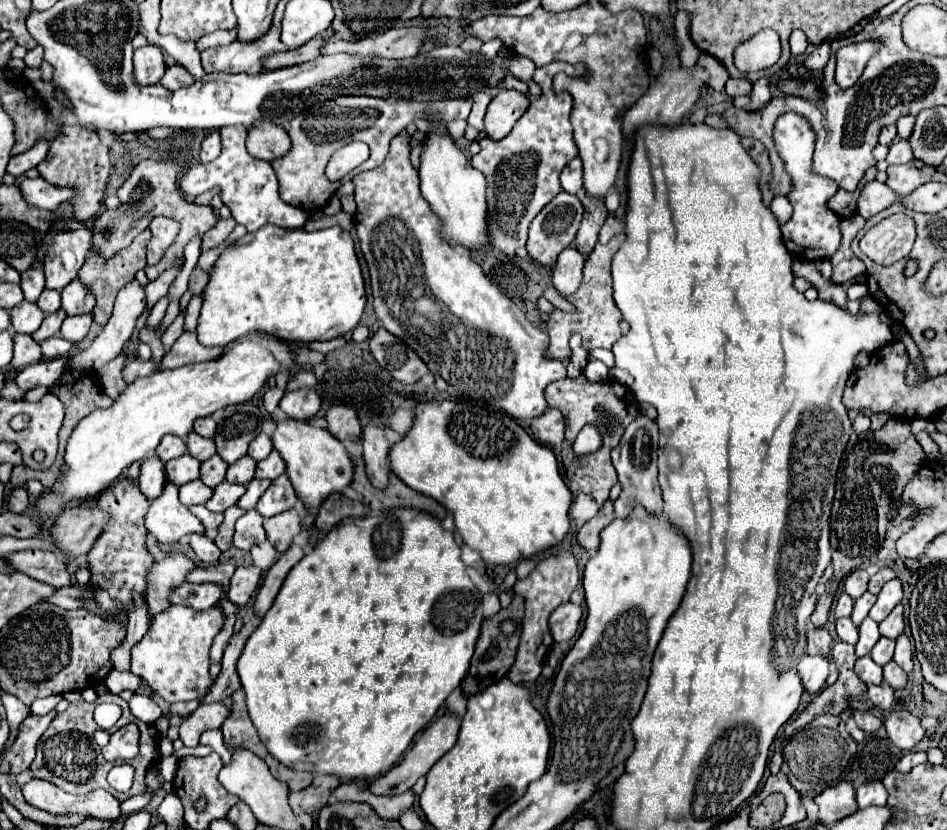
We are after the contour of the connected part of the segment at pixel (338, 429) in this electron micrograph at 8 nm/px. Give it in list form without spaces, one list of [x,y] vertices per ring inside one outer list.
[[[333,405],[327,415],[327,429],[331,435],[335,435],[339,441],[357,441],[361,437],[361,425],[357,419],[357,413],[349,405]]]

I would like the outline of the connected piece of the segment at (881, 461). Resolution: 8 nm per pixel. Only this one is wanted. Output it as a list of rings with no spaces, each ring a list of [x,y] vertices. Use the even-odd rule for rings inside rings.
[[[893,417],[879,431],[871,431],[871,435],[851,435],[837,473],[837,491],[831,511],[831,547],[835,573],[827,583],[827,591],[819,597],[817,609],[811,617],[811,625],[815,629],[825,627],[839,581],[853,567],[869,561],[883,545],[885,531],[889,527],[891,517],[895,515],[897,497],[901,495],[905,481],[913,477],[921,461],[925,461],[925,453],[915,441],[909,429],[909,421],[905,419]],[[873,473],[883,475],[883,485],[875,479]]]

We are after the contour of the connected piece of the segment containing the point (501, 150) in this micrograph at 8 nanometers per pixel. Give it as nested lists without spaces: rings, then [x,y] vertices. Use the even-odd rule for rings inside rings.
[[[549,63],[539,67],[533,79],[541,85],[541,97],[533,99],[527,113],[517,121],[515,129],[509,137],[501,141],[493,141],[483,137],[479,141],[481,153],[473,155],[471,165],[481,171],[487,179],[487,205],[489,205],[489,243],[491,247],[503,251],[505,255],[513,257],[517,249],[525,247],[527,243],[527,229],[533,217],[557,195],[561,193],[559,175],[563,167],[575,157],[575,141],[573,129],[569,123],[571,113],[571,97],[569,93],[553,93],[551,79],[557,73],[567,73],[573,77],[585,75],[583,65],[569,65],[569,63]],[[519,183],[535,183],[535,189],[521,191]],[[503,191],[511,191],[507,197]]]

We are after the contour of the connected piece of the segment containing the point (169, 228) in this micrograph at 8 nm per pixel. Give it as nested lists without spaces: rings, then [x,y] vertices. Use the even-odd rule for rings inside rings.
[[[155,217],[149,223],[149,229],[151,229],[151,241],[149,241],[149,249],[147,249],[147,265],[155,265],[161,259],[161,253],[165,253],[165,249],[177,237],[179,225],[171,223],[165,217]]]

